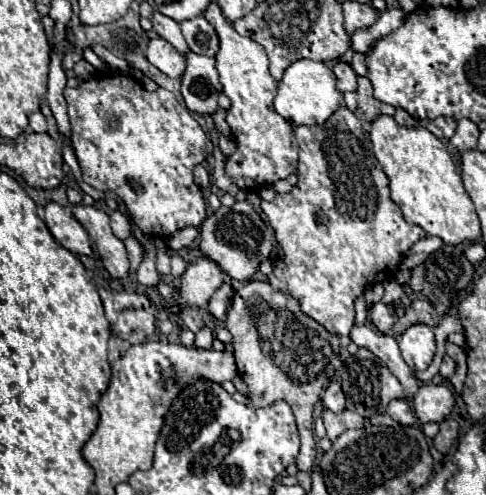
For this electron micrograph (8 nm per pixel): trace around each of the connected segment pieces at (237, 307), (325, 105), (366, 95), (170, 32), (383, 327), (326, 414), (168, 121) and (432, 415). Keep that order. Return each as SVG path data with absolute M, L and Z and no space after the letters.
M249 280L235 292L225 326L233 336L237 372L249 386L251 406L267 406L275 400L285 400L293 408L301 438L301 452L295 464L301 472L309 472L317 448L313 436L313 406L341 364L339 338L307 316L297 298L275 290L263 280Z
M297 60L293 62L281 82L279 82L279 90L275 96L275 110L277 114L281 114L287 122L291 122L293 126L301 126L301 124L321 124L325 122L341 104L341 92L335 88L335 74L333 70L325 64L325 62L317 62L317 60Z
M359 78L359 88L353 94L345 94L345 106L359 118L359 114L365 116L367 122L373 122L377 116L387 114L393 116L395 108L383 102L377 102L373 98L373 86L369 86L367 78Z
M153 12L151 22L153 22L153 30L155 30L161 38L165 38L169 44L173 44L181 54L187 52L187 42L185 42L185 38L183 38L183 34L181 34L181 28L179 28L179 24L177 24L175 20L163 16L161 12Z
M377 302L377 304L373 304L373 308L371 308L371 320L373 320L373 324L375 324L375 328L377 328L379 332L387 334L387 332L393 328L397 316L395 316L391 304Z
M323 410L321 414L325 430L327 430L327 438L333 442L339 434L343 434L349 428L361 428L365 426L363 418L351 410L343 410L343 412L331 412L331 410Z
M99 74L77 88L65 88L65 100L71 122L71 144L83 170L83 180L89 186L115 192L133 214L137 228L149 238L167 240L177 230L201 226L207 206L203 192L193 182L193 166L205 160L205 132L173 92L165 88L147 92L129 76Z
M421 386L417 396L413 398L413 410L421 424L441 422L453 410L455 398L453 392L445 386Z

